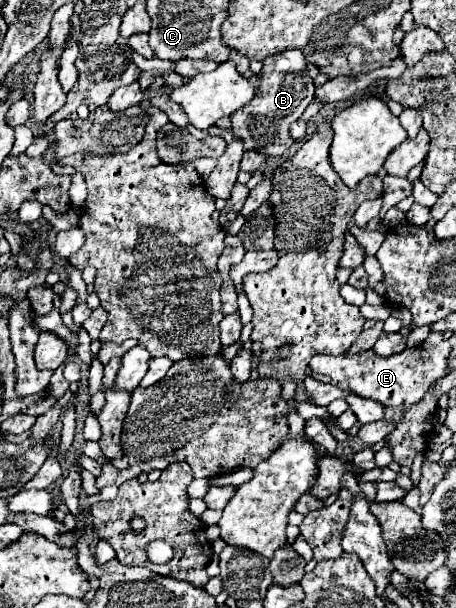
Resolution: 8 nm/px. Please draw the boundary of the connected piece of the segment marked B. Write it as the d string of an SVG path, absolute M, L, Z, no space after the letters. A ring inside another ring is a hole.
M285 50L265 58L255 98L231 116L235 138L245 144L245 150L257 150L267 156L281 156L295 142L289 134L289 126L299 120L313 96L315 84L305 70L305 56L301 50Z

